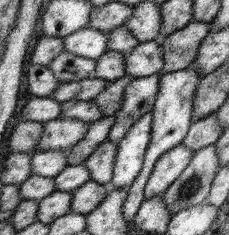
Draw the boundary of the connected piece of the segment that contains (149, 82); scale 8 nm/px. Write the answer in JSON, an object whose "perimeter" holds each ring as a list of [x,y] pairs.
{"perimeter":[[[160,75],[136,78],[127,85],[120,110],[114,116],[114,126],[108,140],[116,144],[127,135],[135,121],[152,111],[159,91]]]}

